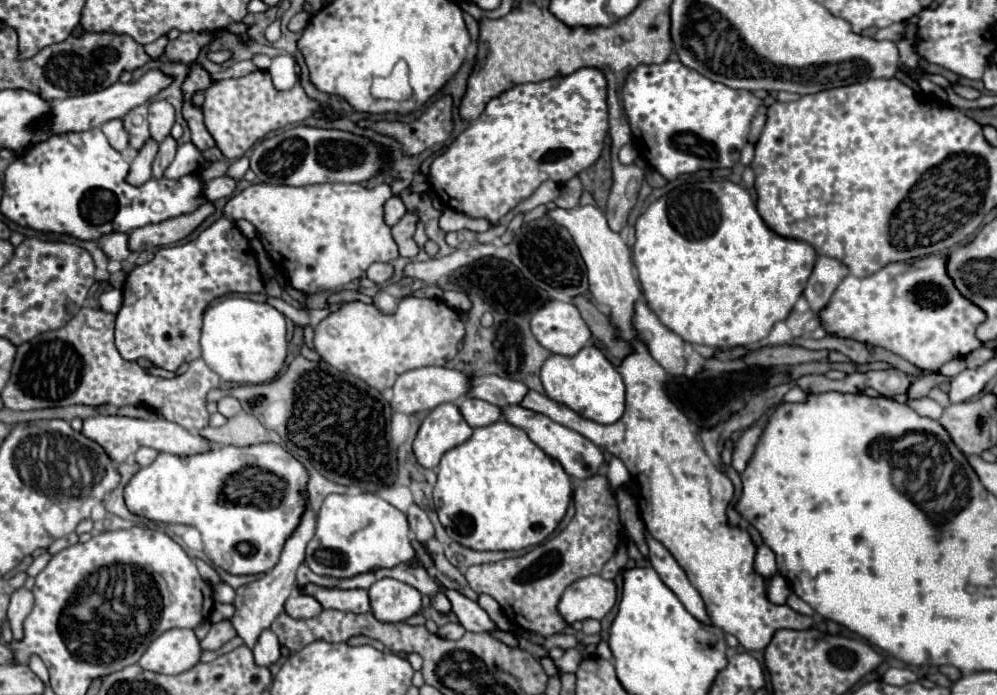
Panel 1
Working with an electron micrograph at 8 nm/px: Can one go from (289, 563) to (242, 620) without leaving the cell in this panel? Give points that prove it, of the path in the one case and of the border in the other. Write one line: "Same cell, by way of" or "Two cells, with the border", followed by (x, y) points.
Same cell, by way of (249, 624)

